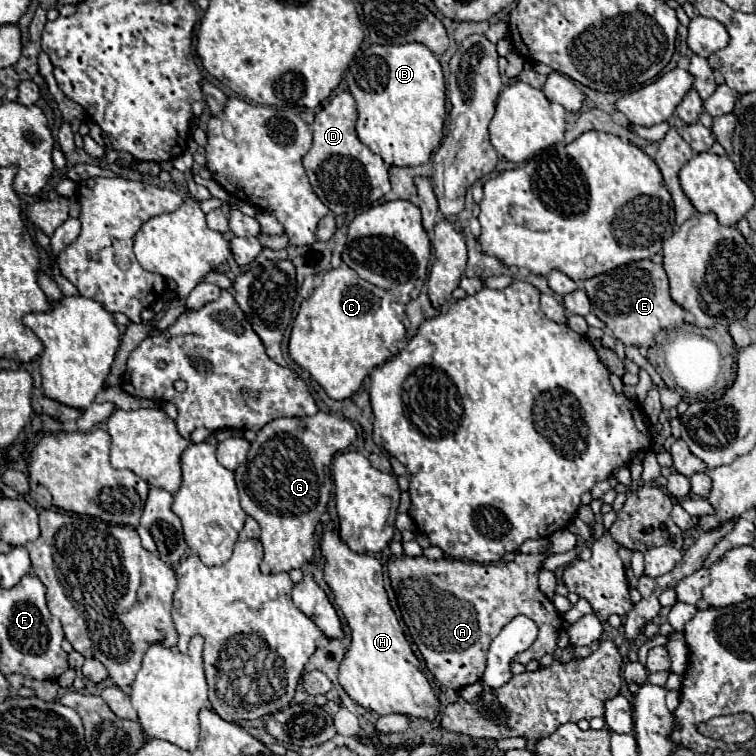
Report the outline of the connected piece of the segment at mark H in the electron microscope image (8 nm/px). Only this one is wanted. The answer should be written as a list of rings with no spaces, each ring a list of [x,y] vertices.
[[[329,528],[321,538],[321,554],[325,560],[323,578],[341,608],[349,628],[351,644],[339,666],[339,684],[343,690],[367,710],[377,714],[409,714],[411,718],[435,718],[439,700],[427,676],[419,670],[399,620],[389,604],[383,588],[383,568],[371,554],[353,552],[339,536],[337,528]]]

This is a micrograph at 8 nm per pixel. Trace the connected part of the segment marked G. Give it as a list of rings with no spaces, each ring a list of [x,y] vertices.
[[[325,410],[305,418],[277,418],[277,422],[269,422],[269,426],[263,426],[257,432],[255,442],[251,442],[247,460],[235,470],[235,480],[239,486],[241,508],[261,526],[261,544],[265,548],[265,558],[261,562],[263,574],[289,572],[293,568],[301,568],[303,562],[311,562],[315,544],[313,534],[331,496],[333,456],[347,450],[355,438],[355,426],[349,420],[333,416]]]

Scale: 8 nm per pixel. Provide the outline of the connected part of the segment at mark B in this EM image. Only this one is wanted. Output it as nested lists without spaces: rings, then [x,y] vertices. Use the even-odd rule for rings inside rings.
[[[417,42],[395,44],[395,46],[371,44],[367,50],[361,50],[355,56],[355,60],[351,62],[345,74],[345,80],[359,110],[359,120],[357,120],[359,140],[371,152],[379,154],[387,166],[419,166],[431,158],[433,150],[439,146],[443,138],[447,106],[445,106],[445,78],[441,64],[425,44],[417,44]]]

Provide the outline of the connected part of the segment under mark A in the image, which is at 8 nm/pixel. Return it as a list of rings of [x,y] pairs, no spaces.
[[[559,530],[551,536],[547,552],[517,554],[509,564],[477,564],[455,558],[429,560],[425,556],[401,556],[391,560],[387,572],[397,606],[413,642],[427,662],[429,672],[443,686],[453,690],[475,684],[485,672],[485,656],[491,640],[519,614],[525,614],[537,624],[539,636],[531,648],[517,654],[517,662],[527,664],[533,658],[539,660],[545,654],[553,654],[557,650],[561,616],[551,600],[539,590],[537,576],[547,556],[569,552],[575,544],[577,536],[573,532]]]

